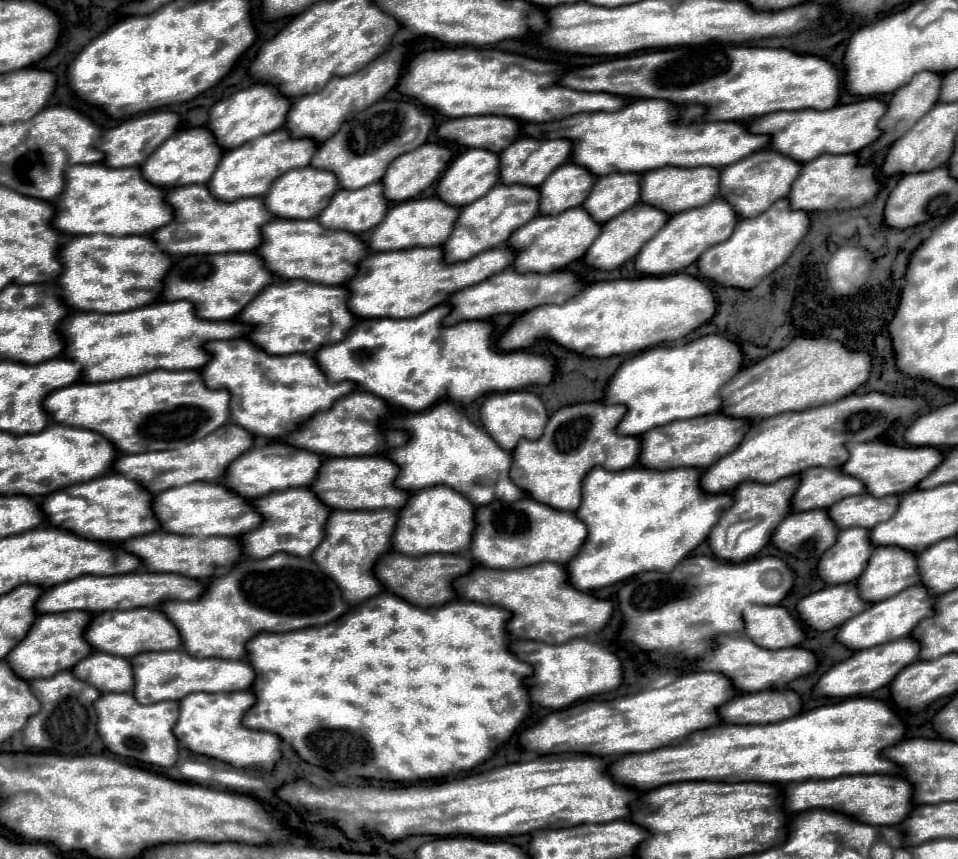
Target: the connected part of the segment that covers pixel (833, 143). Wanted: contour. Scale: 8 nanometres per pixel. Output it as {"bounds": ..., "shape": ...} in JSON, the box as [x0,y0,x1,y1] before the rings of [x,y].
{"bounds":[749,98,885,164],"shape":[[[867,98],[823,112],[811,108],[797,112],[773,112],[749,122],[749,130],[755,134],[771,134],[773,150],[805,164],[821,154],[851,154],[865,148],[865,144],[873,144],[873,140],[877,140],[877,120],[881,120],[881,116],[885,116],[885,102]]]}

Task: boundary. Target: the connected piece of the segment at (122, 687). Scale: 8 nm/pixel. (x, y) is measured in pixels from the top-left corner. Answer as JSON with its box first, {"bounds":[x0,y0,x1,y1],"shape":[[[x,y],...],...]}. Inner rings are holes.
{"bounds":[73,652,133,692],"shape":[[[93,652],[85,660],[81,660],[73,674],[89,684],[93,684],[99,692],[133,692],[133,672],[129,672],[129,660],[105,652]]]}

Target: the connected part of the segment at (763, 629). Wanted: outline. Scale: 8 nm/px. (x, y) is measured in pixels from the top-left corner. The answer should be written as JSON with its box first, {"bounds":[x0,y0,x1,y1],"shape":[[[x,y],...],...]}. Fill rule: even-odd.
{"bounds":[743,606,805,648],"shape":[[[749,606],[743,622],[745,634],[761,648],[791,648],[805,640],[799,620],[785,606]]]}

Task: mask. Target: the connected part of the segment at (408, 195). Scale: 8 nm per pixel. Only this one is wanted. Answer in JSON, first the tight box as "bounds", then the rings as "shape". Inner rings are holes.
{"bounds":[381,142,453,202],"shape":[[[427,142],[419,148],[415,148],[413,152],[399,156],[397,160],[391,162],[391,166],[387,168],[387,172],[381,180],[385,186],[385,198],[389,202],[405,202],[405,200],[417,198],[423,190],[431,188],[437,182],[437,176],[441,176],[441,172],[445,172],[451,158],[453,158],[451,148],[437,144],[437,142]]]}

